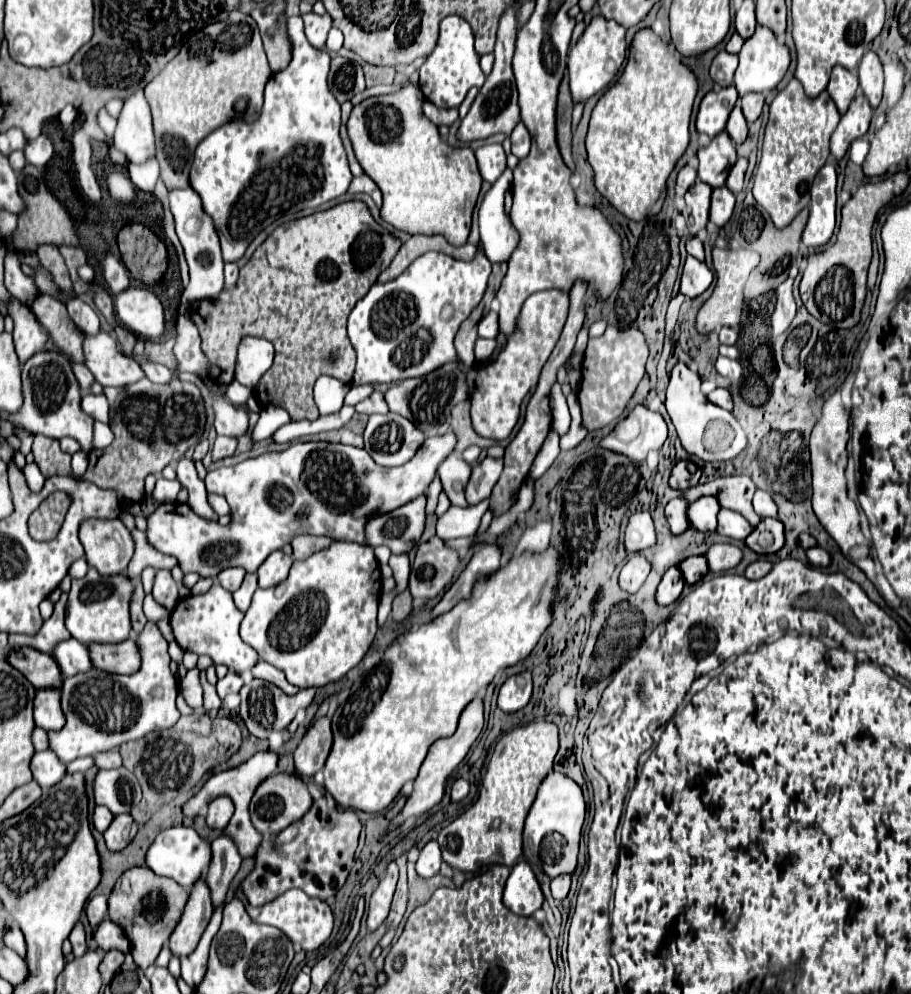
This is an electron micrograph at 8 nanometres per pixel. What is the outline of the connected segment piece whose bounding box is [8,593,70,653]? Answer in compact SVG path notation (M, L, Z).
M62 593L60 601L54 605L54 613L48 621L44 621L42 629L38 631L38 635L34 637L22 637L22 635L10 635L8 639L8 647L32 647L44 653L52 653L54 647L60 641L70 639L70 631L64 625L64 617L66 617L66 599L68 595Z

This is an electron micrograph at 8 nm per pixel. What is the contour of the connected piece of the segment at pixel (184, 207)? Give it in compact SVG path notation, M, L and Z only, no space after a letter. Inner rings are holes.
M192 187L170 191L170 209L176 219L176 235L184 247L186 261L190 267L190 283L182 293L182 301L186 305L190 305L194 301L218 297L218 293L224 287L224 259L222 259L220 239L214 229L212 217L206 215L206 211L202 209L200 197L198 197L198 193L194 193Z

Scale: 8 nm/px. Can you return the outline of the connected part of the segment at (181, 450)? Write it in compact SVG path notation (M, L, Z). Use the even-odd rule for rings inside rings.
M138 381L128 389L104 389L104 393L110 403L110 427L116 439L96 463L90 463L82 479L94 481L102 489L118 489L122 503L140 503L146 475L160 473L202 439L202 427L206 425L202 393L188 381L172 381L170 385Z

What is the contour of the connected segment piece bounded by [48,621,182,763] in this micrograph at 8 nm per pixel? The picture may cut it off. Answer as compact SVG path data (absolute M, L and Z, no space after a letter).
M152 621L146 623L136 641L142 653L142 669L138 673L112 675L106 671L90 669L90 673L78 673L64 679L62 709L66 713L66 725L60 731L48 733L50 749L62 763L116 749L122 743L146 737L152 731L170 729L182 717L176 707L178 679L170 671L168 641Z

